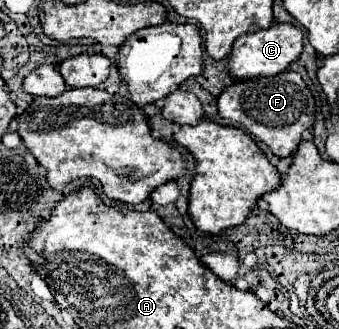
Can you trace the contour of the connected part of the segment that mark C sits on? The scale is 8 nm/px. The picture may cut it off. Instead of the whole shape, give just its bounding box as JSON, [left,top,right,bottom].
[230,23,302,81]

